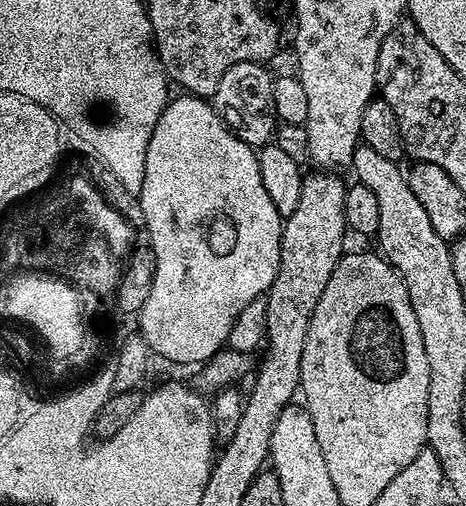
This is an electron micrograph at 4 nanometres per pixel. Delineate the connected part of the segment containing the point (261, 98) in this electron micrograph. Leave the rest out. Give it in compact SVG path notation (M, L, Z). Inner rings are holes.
M239 63L230 65L218 81L218 89L210 97L218 117L231 129L232 134L246 145L259 149L273 142L278 118L274 107L274 75L263 63Z

